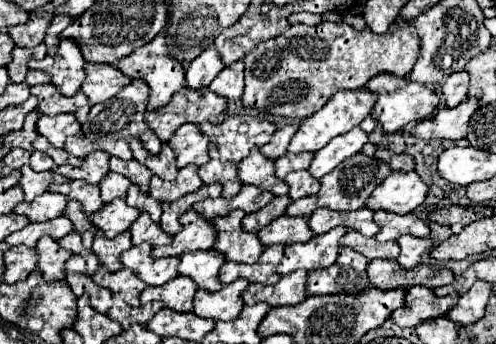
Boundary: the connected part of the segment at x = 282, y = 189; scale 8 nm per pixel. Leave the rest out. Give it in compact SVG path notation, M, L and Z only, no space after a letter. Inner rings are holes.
M252 148L248 158L238 164L238 178L242 184L258 186L274 196L288 192L288 186L284 186L282 180L276 180L274 176L274 162L262 156L258 148Z

